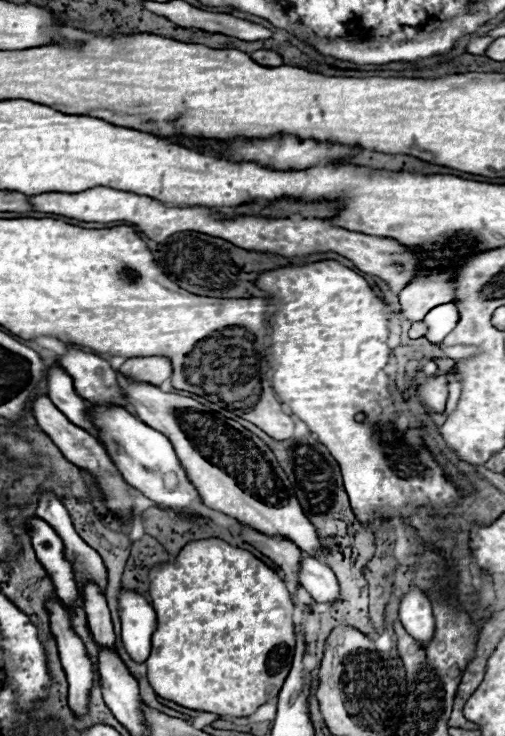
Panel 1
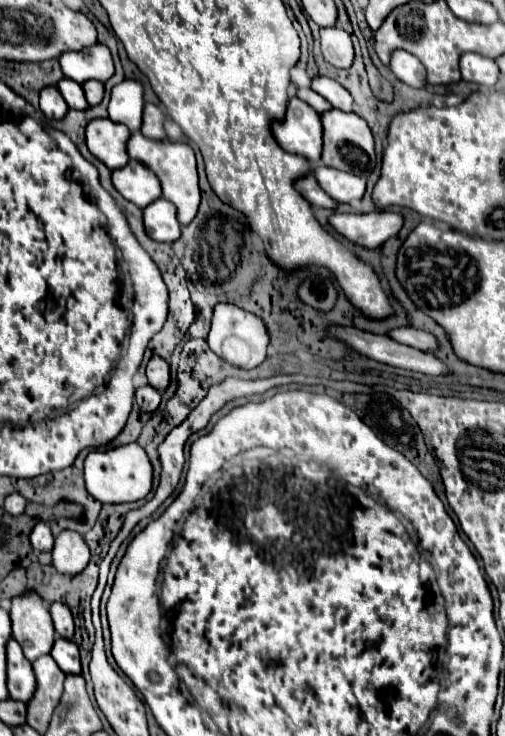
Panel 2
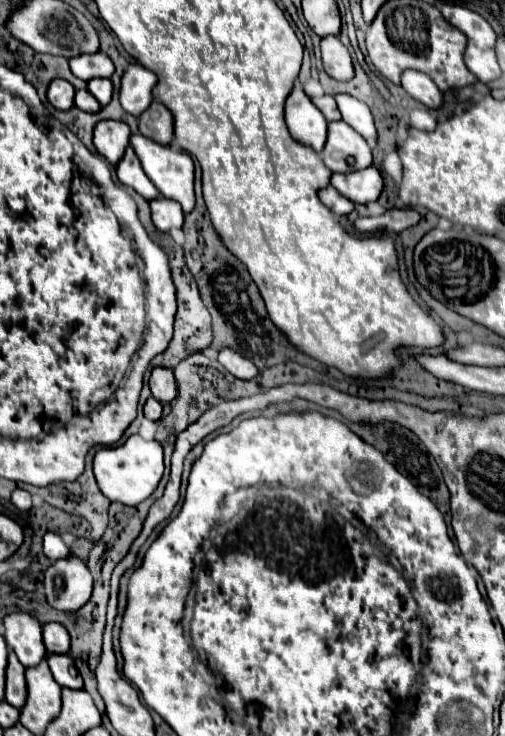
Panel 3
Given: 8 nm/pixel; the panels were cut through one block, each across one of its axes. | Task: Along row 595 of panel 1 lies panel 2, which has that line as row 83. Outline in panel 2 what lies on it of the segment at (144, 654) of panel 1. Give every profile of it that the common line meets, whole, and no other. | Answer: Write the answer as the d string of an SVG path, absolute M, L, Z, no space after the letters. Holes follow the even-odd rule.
M136 80L120 82L110 96L108 118L118 124L126 124L130 132L140 130L142 126L142 108L144 108L144 90Z

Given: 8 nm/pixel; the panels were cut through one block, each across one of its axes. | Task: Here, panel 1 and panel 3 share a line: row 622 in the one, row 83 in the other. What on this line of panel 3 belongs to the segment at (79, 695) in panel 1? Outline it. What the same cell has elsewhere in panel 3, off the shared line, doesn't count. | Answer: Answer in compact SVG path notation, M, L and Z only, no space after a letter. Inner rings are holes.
M52 80L50 88L48 88L48 100L54 108L58 110L70 110L74 106L74 86L66 80Z

